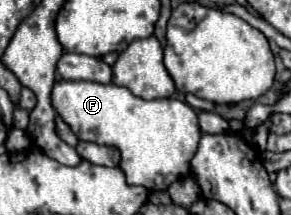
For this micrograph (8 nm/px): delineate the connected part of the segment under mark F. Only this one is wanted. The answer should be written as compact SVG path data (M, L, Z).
M63 79L53 85L51 103L79 141L111 145L121 151L119 167L125 171L129 185L143 185L149 191L167 191L173 181L189 173L201 129L195 109L187 103L175 97L147 101L115 83L103 85Z

